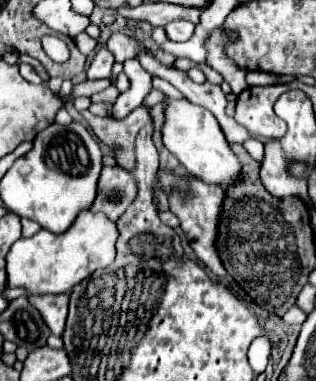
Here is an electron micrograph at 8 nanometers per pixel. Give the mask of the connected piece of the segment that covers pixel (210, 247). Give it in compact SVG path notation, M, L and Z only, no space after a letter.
M186 174L186 178L190 178L190 182L194 182L194 198L190 198L190 202L178 202L178 198L170 198L170 210L178 216L180 220L180 226L186 234L186 240L188 244L192 246L196 258L206 266L210 268L210 272L216 276L216 278L224 278L226 276L226 270L222 266L222 260L218 256L218 250L216 250L216 238L218 238L218 224L220 224L220 212L222 212L222 206L224 206L224 190L220 186L206 186L204 182L198 182L194 176Z

